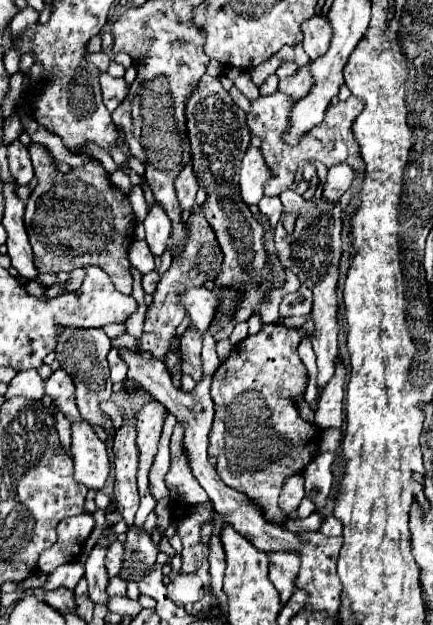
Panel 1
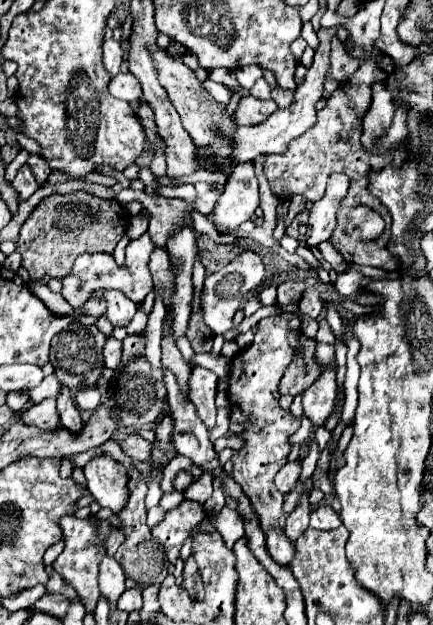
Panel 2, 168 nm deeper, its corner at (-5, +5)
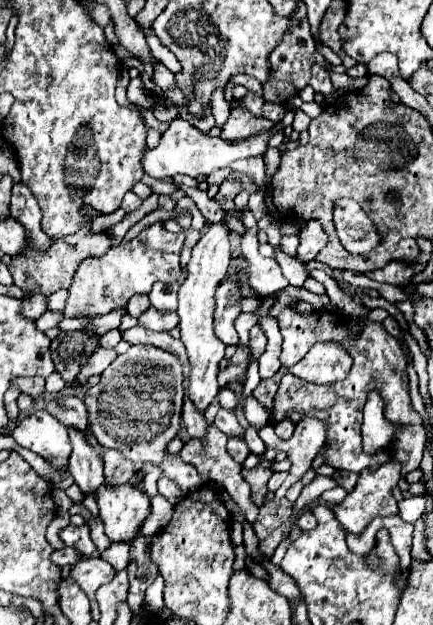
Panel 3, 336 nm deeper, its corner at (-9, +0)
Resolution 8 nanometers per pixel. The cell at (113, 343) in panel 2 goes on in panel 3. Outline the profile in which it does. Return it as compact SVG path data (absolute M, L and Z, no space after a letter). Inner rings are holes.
M97 348L91 356L89 356L89 360L87 360L87 364L83 364L81 366L81 370L79 370L79 374L77 374L77 378L75 378L75 382L79 382L79 384L85 384L91 376L95 376L95 374L101 374L113 360L115 360L115 352L113 350L107 350L107 348Z

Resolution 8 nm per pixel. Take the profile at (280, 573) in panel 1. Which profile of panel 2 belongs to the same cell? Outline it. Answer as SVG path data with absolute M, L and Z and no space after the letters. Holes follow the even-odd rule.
M321 285L309 287L297 313L283 313L277 317L267 317L257 323L255 341L241 349L233 361L229 371L229 405L231 405L231 425L229 435L243 439L243 447L233 451L233 479L241 483L241 489L251 499L253 509L257 511L261 529L267 537L267 553L271 559L283 567L289 567L295 555L295 543L285 535L285 519L287 513L283 511L283 495L277 491L273 479L277 471L289 461L291 443L289 437L299 429L299 419L291 415L291 411L279 405L279 381L291 361L295 359L295 351L289 345L289 333L301 331L303 317L317 319L323 309L323 293Z

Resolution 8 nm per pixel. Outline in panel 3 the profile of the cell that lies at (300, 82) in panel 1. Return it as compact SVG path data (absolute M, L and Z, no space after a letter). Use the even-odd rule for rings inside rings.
M263 104L263 118L269 118L271 122L281 122L285 116L285 106L281 104Z

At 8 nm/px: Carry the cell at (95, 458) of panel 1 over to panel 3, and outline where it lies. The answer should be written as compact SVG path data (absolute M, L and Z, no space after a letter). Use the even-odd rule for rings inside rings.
M103 484L97 490L97 504L111 542L133 542L151 514L149 496L131 484L121 488L105 488Z

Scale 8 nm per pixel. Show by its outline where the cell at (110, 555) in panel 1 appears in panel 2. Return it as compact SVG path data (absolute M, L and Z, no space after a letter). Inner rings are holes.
M105 555L101 561L101 573L99 573L99 587L101 593L109 599L109 603L117 605L119 595L125 591L125 575L121 565L115 557Z

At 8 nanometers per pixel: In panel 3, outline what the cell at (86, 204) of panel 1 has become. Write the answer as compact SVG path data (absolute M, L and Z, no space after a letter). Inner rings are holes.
M85 224L85 228L81 228L81 232L77 232L77 236L67 236L65 240L53 240L53 244L51 244L51 248L49 248L49 252L47 252L45 256L37 256L37 252L33 252L33 248L29 248L29 242L27 242L25 256L13 258L11 264L9 264L9 272L11 272L11 276L13 276L13 284L19 286L25 294L39 294L39 290L41 290L43 296L49 296L49 294L53 294L53 292L57 292L57 290L61 290L61 288L69 288L69 286L71 286L73 274L75 274L75 270L77 270L77 266L79 266L81 260L85 260L87 256L101 256L101 254L105 254L111 246L113 246L113 244L111 244L111 238L109 238L107 234L89 236L89 224Z

